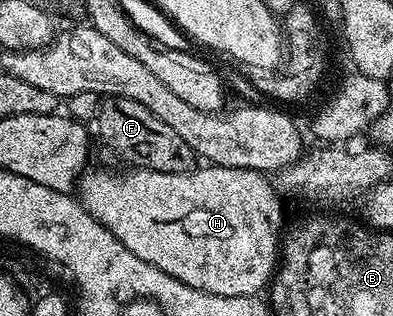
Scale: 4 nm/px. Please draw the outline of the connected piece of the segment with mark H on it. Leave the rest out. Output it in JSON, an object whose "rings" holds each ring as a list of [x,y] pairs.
{"rings":[[[210,164],[200,165],[185,174],[131,168],[120,178],[107,170],[93,170],[84,173],[81,178],[83,206],[105,228],[109,228],[109,232],[113,232],[117,240],[129,248],[129,252],[153,264],[153,268],[181,280],[181,284],[189,284],[189,288],[217,296],[249,298],[268,289],[275,276],[275,267],[279,265],[285,225],[284,199],[276,183],[267,179],[270,177],[266,173]]]}

